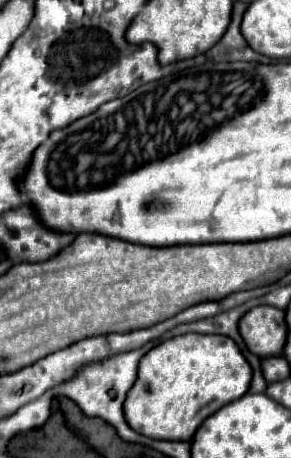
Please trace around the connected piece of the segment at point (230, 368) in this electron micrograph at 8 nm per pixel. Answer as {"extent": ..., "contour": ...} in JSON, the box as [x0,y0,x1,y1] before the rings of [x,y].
{"extent":[123,333,249,441],"contour":[[[187,333],[167,339],[143,355],[137,381],[123,403],[125,421],[151,439],[191,441],[197,427],[223,405],[243,397],[249,389],[249,363],[233,339],[225,335]]]}

